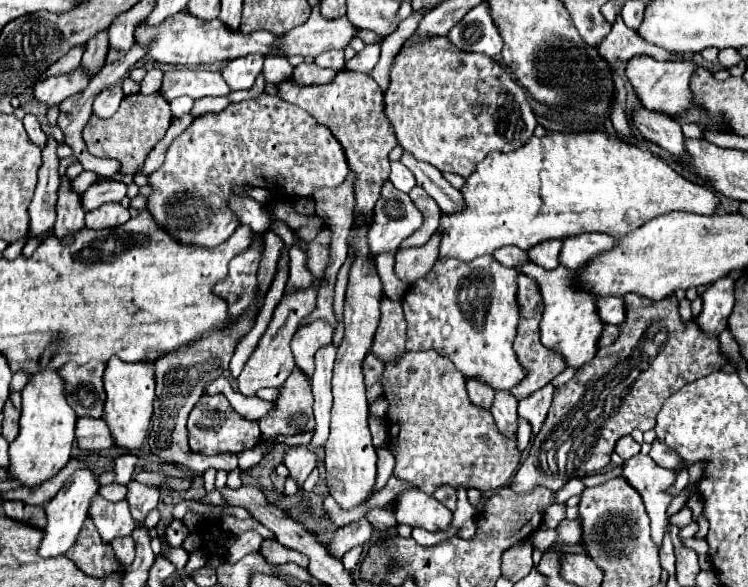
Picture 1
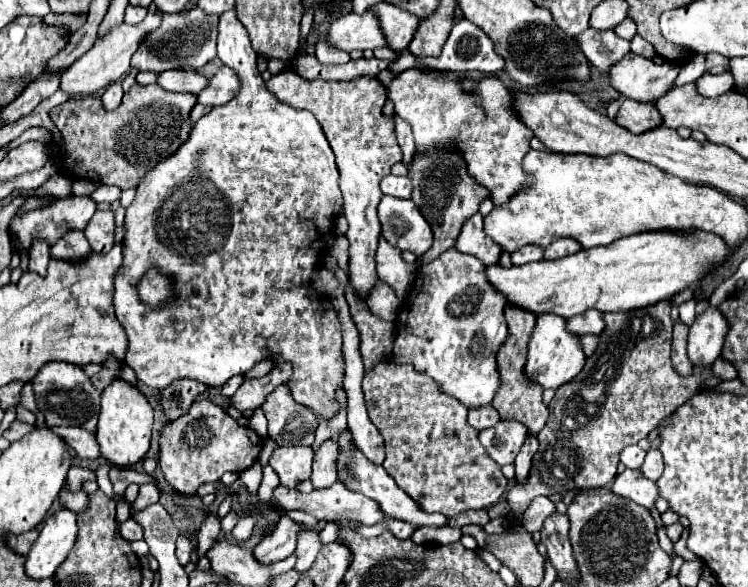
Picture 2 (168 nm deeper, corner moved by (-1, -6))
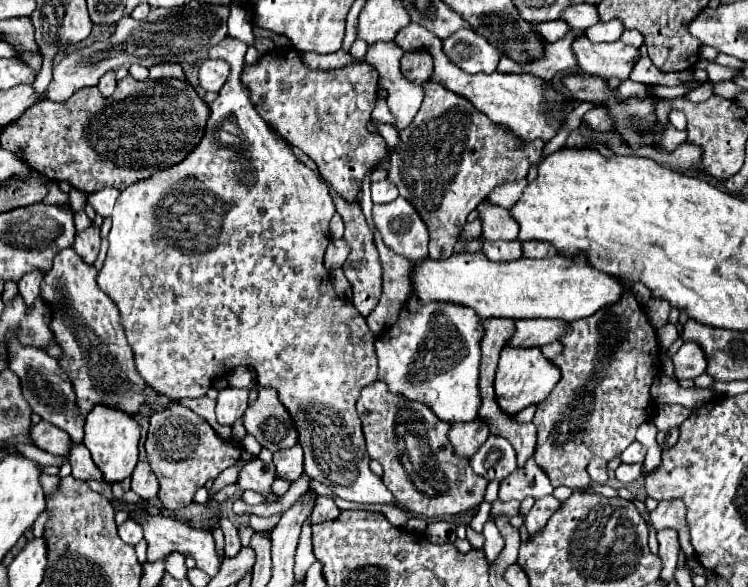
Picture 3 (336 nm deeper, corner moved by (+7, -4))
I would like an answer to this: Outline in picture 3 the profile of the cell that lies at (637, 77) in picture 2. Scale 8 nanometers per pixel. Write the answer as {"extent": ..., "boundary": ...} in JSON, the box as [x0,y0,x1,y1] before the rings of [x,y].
{"extent":[571,35,639,79],"boundary":[[[585,35],[577,37],[571,45],[577,65],[589,75],[601,75],[603,79],[619,77],[629,79],[633,65],[639,59],[637,47],[625,45],[623,41],[613,43],[591,43]]]}

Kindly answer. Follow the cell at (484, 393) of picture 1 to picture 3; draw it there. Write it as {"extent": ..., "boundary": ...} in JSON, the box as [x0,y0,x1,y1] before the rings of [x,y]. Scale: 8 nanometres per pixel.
{"extent":[447,419,489,459],"boundary":[[[475,419],[473,423],[453,425],[449,429],[447,437],[449,437],[449,443],[451,443],[455,455],[459,455],[463,459],[471,459],[481,449],[481,445],[487,441],[489,429],[479,419]]]}

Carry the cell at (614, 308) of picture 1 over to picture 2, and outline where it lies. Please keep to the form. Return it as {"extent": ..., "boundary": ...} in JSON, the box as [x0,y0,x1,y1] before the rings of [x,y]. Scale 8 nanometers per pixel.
{"extent":[569,309,605,335],"boundary":[[[589,309],[577,317],[569,319],[569,331],[577,335],[599,335],[605,329],[603,313],[597,309]]]}

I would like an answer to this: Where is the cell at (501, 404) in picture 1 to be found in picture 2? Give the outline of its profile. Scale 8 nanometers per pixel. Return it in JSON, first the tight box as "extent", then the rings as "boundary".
{"extent":[479,419,527,465],"boundary":[[[501,419],[495,427],[481,431],[479,441],[499,465],[507,465],[515,461],[525,441],[525,435],[527,435],[525,425],[513,419]]]}

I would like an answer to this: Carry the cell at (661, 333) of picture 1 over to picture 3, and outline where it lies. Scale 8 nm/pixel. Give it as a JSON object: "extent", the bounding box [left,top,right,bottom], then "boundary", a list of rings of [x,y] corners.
{"extent":[533,291,659,490],"boundary":[[[627,291],[619,301],[599,309],[589,319],[569,323],[569,329],[563,337],[559,337],[559,343],[563,345],[563,351],[551,359],[551,363],[561,371],[561,381],[553,389],[553,395],[537,405],[533,417],[537,427],[535,463],[547,473],[553,487],[565,485],[582,490],[591,485],[591,479],[585,471],[589,459],[603,457],[609,461],[621,455],[635,441],[637,427],[649,419],[649,409],[653,413],[655,401],[649,395],[649,387],[659,371],[659,345],[655,339],[655,329],[649,323],[645,311]]]}

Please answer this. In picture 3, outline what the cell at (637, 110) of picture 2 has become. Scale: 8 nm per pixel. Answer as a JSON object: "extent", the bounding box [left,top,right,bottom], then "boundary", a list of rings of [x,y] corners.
{"extent":[583,109,611,133],"boundary":[[[591,109],[583,115],[583,125],[589,129],[589,131],[597,131],[597,133],[607,133],[611,131],[611,119],[607,115],[607,111],[601,111],[601,109]]]}

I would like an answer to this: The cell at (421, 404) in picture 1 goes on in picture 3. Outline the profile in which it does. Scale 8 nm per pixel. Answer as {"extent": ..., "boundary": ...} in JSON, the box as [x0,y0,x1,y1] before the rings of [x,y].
{"extent":[357,381,487,519],"boundary":[[[379,381],[361,391],[357,411],[367,439],[367,453],[385,469],[385,487],[397,501],[405,503],[413,515],[441,519],[479,507],[487,483],[473,473],[467,459],[457,459],[457,455],[449,451],[449,423],[441,423],[429,407],[421,407],[421,403],[407,403],[407,399],[393,395],[387,391],[385,383]]]}

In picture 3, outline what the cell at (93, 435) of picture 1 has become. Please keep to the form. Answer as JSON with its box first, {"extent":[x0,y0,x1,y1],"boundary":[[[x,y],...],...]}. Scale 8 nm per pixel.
{"extent":[29,421,71,455],"boundary":[[[45,421],[31,425],[29,439],[35,447],[39,447],[51,455],[67,455],[69,443],[71,443],[71,437],[65,435],[65,431],[61,431],[59,427],[53,427],[51,423],[45,423]]]}

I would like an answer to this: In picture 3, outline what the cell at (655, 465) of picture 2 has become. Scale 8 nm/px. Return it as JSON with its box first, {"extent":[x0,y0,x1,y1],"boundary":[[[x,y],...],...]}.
{"extent":[615,463,641,483],"boundary":[[[621,463],[615,471],[615,477],[617,481],[621,483],[633,483],[641,477],[641,465],[627,465],[627,463]]]}

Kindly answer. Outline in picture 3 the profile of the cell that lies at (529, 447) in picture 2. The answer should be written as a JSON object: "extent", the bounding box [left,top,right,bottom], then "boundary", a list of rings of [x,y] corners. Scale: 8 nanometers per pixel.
{"extent":[499,459,553,501],"boundary":[[[529,459],[525,469],[517,469],[513,475],[509,475],[509,479],[503,479],[499,487],[501,501],[523,501],[525,497],[538,499],[552,493],[553,487],[545,471],[541,471],[533,459]]]}

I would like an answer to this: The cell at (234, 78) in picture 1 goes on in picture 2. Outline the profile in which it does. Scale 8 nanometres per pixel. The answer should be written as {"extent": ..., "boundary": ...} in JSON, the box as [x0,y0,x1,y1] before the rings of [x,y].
{"extent":[197,65,241,107],"boundary":[[[223,65],[215,73],[215,77],[209,81],[209,89],[205,89],[205,93],[199,93],[197,103],[211,105],[211,107],[225,105],[225,103],[229,103],[231,99],[235,99],[239,95],[239,89],[241,89],[239,75],[233,69]]]}

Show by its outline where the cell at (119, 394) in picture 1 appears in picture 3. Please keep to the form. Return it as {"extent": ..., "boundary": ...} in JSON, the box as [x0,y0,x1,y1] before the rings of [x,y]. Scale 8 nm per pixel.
{"extent":[83,405,141,485],"boundary":[[[97,405],[85,419],[85,437],[83,443],[85,447],[91,451],[91,457],[95,461],[95,465],[99,467],[99,471],[105,477],[105,483],[113,485],[117,481],[127,479],[135,465],[137,465],[137,453],[139,453],[139,437],[141,437],[141,429],[137,425],[137,421],[117,409],[111,407],[101,407]]]}

